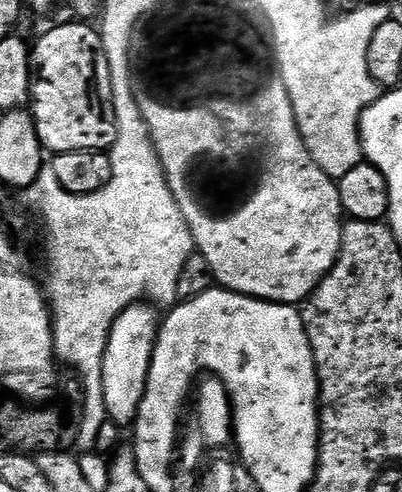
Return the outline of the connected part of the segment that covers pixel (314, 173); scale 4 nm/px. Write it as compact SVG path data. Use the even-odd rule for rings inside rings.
M278 105L278 109L274 109L270 129L274 129L274 153L270 153L270 169L266 169L262 193L258 193L258 197L254 197L238 217L230 217L230 221L210 221L206 213L198 213L198 205L190 201L190 193L182 193L182 189L178 189L175 197L182 197L178 206L194 236L195 250L208 259L208 267L212 267L215 282L221 288L243 293L245 297L274 301L277 305L298 307L336 263L342 246L344 214L335 178L328 176L312 159L292 109L282 109L282 105Z

